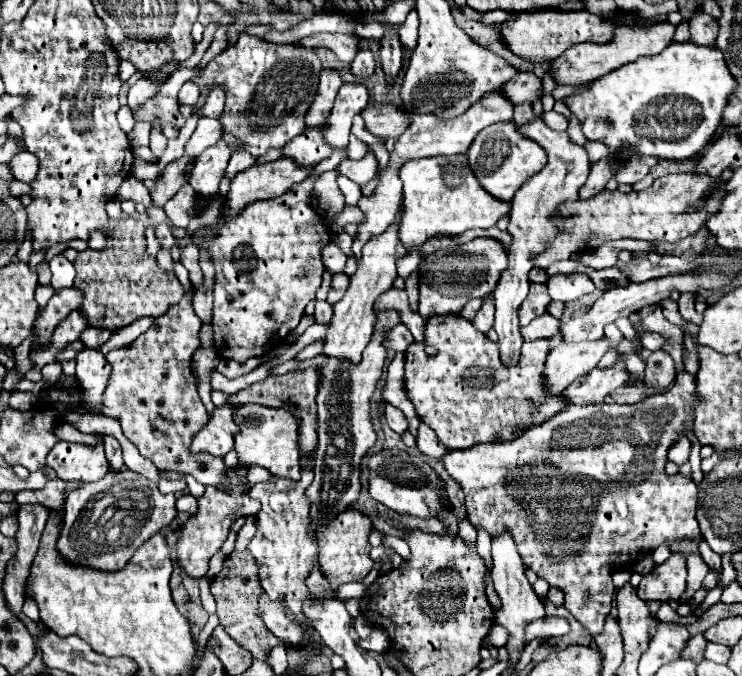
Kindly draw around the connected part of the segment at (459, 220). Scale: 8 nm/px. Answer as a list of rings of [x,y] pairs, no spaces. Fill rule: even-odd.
[[[436,156],[412,160],[400,168],[400,180],[404,182],[404,212],[400,216],[400,240],[410,244],[412,252],[400,260],[400,278],[408,278],[420,262],[420,246],[432,234],[462,234],[470,228],[496,226],[500,218],[510,212],[510,202],[496,200],[486,192],[468,166],[464,156]]]

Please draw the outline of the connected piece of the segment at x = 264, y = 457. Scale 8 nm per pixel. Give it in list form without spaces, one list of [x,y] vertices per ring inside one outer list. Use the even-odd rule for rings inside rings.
[[[246,404],[236,414],[236,422],[240,424],[240,432],[234,436],[234,448],[242,464],[256,464],[270,470],[274,476],[284,476],[292,480],[300,480],[300,444],[298,430],[300,418],[296,418],[286,408],[266,408],[260,404]]]

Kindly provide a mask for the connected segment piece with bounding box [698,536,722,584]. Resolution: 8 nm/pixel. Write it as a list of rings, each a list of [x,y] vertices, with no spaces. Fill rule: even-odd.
[[[701,536],[701,540],[698,544],[698,550],[702,555],[705,563],[708,565],[709,568],[712,568],[718,573],[717,584],[720,582],[721,579],[721,556],[719,554],[714,553],[711,548],[708,546],[705,538]]]

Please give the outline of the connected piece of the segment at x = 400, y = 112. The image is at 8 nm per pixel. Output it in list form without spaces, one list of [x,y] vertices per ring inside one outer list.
[[[370,104],[362,112],[362,118],[366,122],[366,128],[374,136],[382,140],[388,140],[388,138],[396,140],[412,122],[412,112],[398,104],[384,104],[384,106]]]

